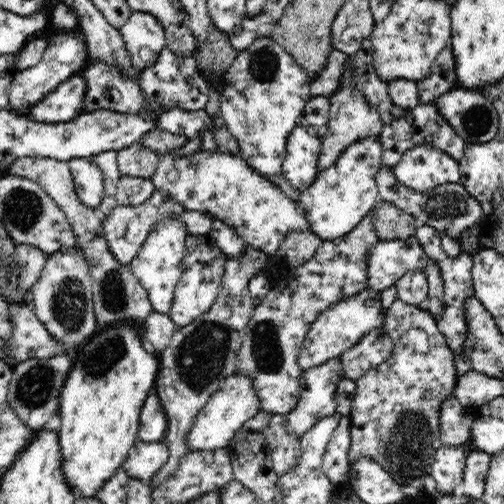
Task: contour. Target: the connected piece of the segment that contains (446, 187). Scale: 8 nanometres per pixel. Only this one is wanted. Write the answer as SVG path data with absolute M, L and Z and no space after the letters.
M382 165L376 173L376 182L379 190L379 198L394 204L398 209L412 215L419 224L432 226L436 231L449 235L453 239L462 236L475 225L480 225L484 211L480 201L466 191L462 183L446 183L424 194L420 194L407 186L404 186L393 174L393 169L388 165Z

